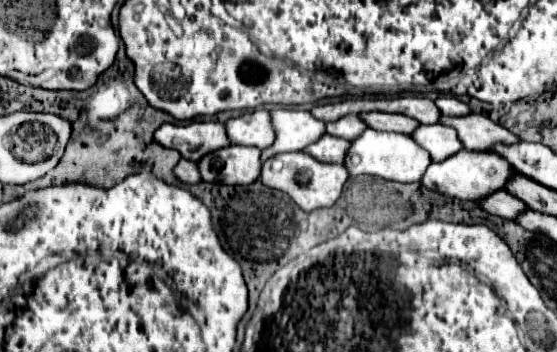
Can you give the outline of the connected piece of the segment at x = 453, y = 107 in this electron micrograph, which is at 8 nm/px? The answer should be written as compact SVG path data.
M440 95L434 103L436 103L436 105L438 105L438 109L442 111L442 115L450 115L450 117L464 117L464 115L468 115L468 113L470 113L468 105L466 105L466 103L462 103L462 101L460 101L458 97L454 97L454 95Z

